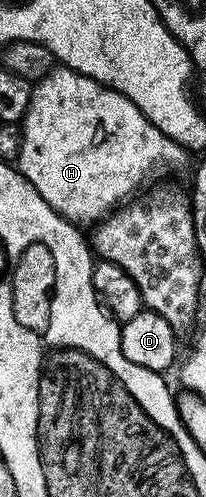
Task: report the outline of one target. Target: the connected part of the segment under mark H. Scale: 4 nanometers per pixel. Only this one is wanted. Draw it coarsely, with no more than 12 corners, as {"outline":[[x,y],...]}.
{"outline":[[65,66],[33,85],[18,171],[93,225],[186,149]]}

